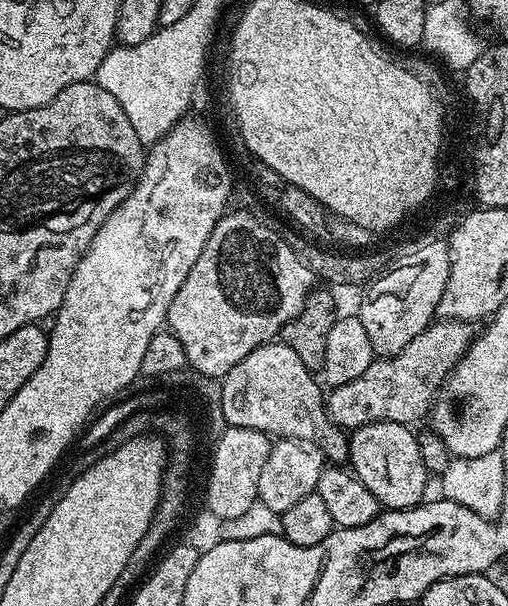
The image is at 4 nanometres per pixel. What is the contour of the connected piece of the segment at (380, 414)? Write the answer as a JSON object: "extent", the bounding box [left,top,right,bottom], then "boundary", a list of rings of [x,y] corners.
{"extent":[324,320,476,431],"boundary":[[[435,320],[423,333],[416,335],[416,339],[412,339],[412,343],[404,347],[404,351],[391,357],[378,357],[370,364],[368,371],[364,371],[364,375],[358,376],[357,379],[352,379],[352,383],[333,386],[324,397],[326,414],[334,424],[347,431],[353,431],[377,421],[413,426],[414,421],[420,420],[421,417],[423,420],[429,414],[434,398],[437,397],[439,389],[446,381],[446,376],[454,370],[456,362],[468,351],[475,336],[476,329],[471,322]]]}

